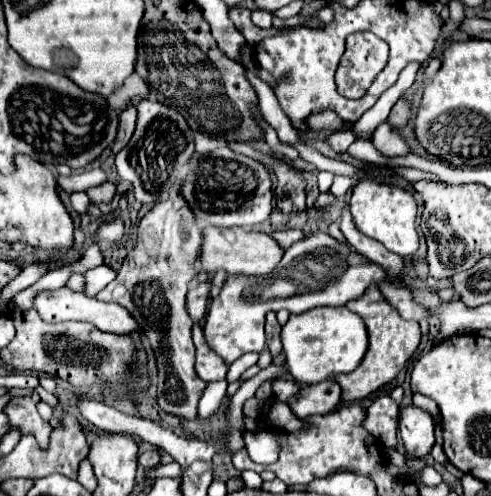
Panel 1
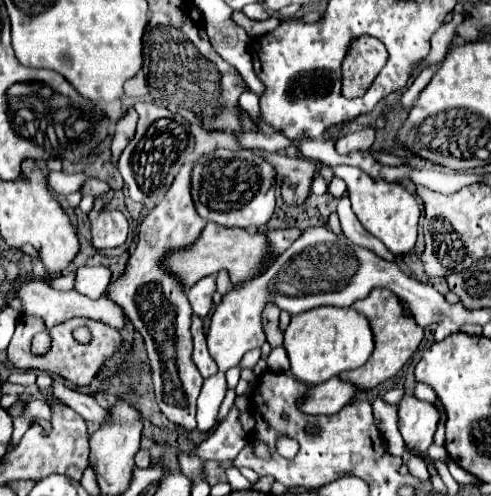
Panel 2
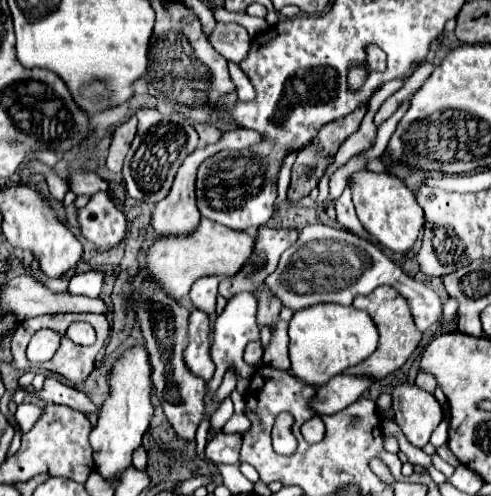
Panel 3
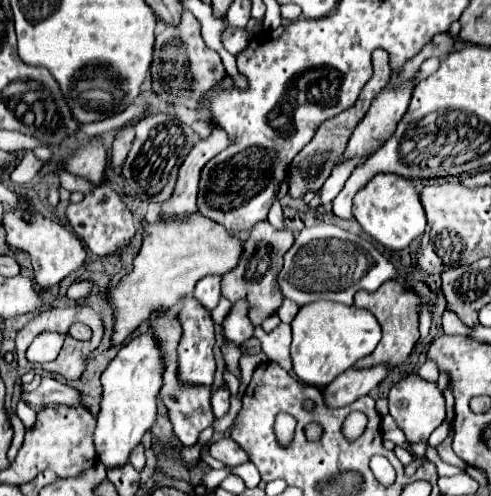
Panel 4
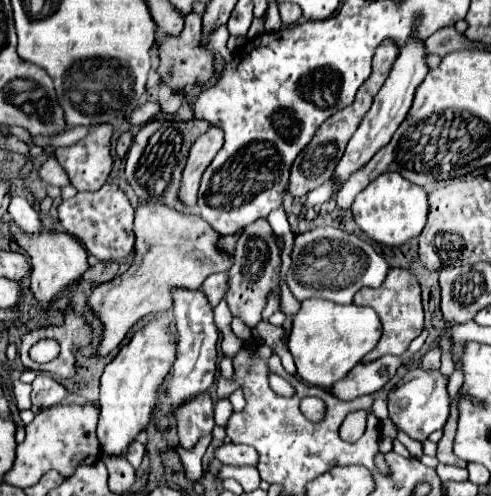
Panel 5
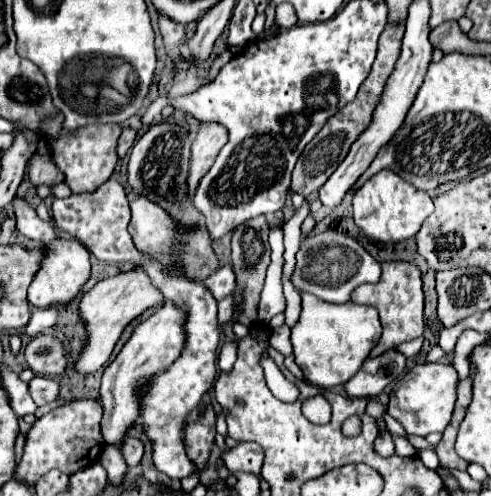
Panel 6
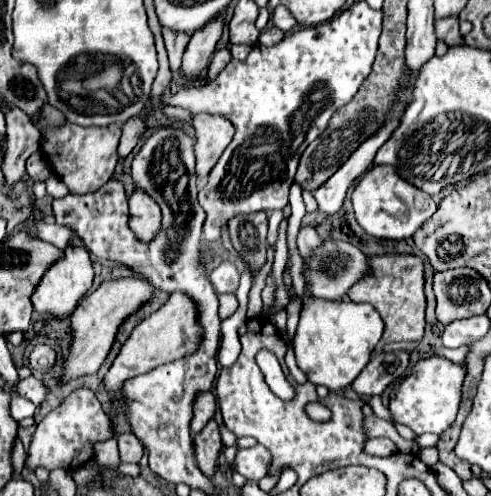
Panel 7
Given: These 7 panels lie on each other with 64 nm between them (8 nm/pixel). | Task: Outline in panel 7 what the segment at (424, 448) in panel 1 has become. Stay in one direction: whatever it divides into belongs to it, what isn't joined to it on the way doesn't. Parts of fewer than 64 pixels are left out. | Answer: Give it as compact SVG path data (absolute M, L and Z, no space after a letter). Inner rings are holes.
M430 356L420 360L412 368L412 372L404 378L404 382L398 386L394 400L390 400L388 408L392 412L392 418L414 430L418 436L426 432L442 434L456 418L464 376L466 376L466 368L462 364L452 364L446 358Z

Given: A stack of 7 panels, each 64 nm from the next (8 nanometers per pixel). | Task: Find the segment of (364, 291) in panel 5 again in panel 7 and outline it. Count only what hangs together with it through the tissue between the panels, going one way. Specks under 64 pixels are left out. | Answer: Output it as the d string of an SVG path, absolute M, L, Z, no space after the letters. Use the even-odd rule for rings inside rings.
M388 254L388 256L372 256L370 264L374 274L360 280L360 284L354 284L348 290L348 296L352 302L372 304L382 316L384 334L376 346L376 352L380 352L388 342L396 340L420 342L424 336L424 310L426 310L422 258L408 254Z

